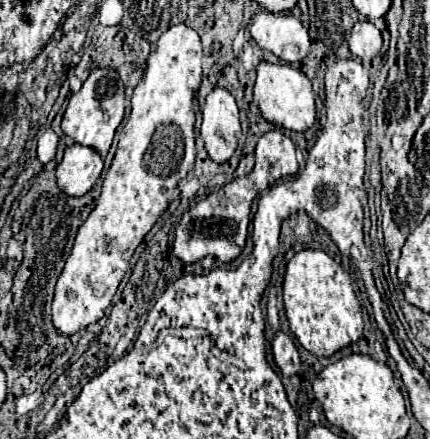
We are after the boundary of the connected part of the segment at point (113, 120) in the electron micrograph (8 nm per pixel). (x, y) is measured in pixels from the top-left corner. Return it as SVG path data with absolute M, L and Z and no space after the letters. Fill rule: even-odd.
M96 68L90 72L88 80L82 84L80 92L70 96L68 108L62 116L62 132L70 136L76 144L94 148L102 158L108 154L116 128L124 118L124 82L112 68Z

